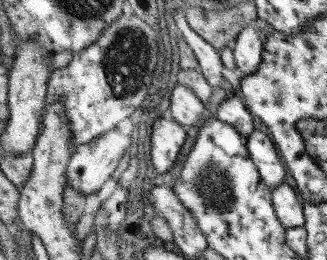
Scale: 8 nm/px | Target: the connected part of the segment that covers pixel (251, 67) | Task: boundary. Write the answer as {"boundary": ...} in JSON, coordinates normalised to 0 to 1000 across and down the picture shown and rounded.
{"boundary":[[[774,88],[731,127],[713,208],[722,254],[740,273],[743,296],[780,285],[795,265],[807,169],[810,138],[774,104]]]}

